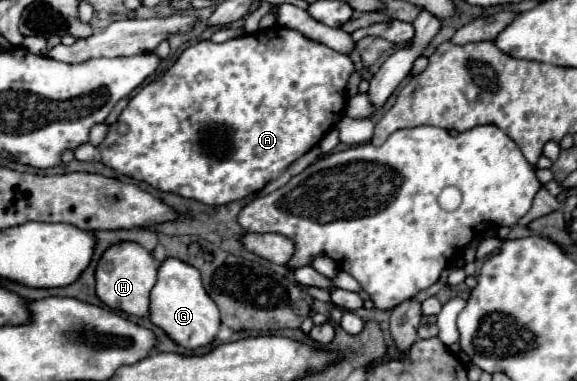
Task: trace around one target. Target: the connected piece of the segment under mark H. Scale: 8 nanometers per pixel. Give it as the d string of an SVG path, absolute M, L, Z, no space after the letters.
M119 243L109 247L97 265L97 297L111 309L121 309L133 317L149 317L149 293L157 279L159 263L137 243Z

